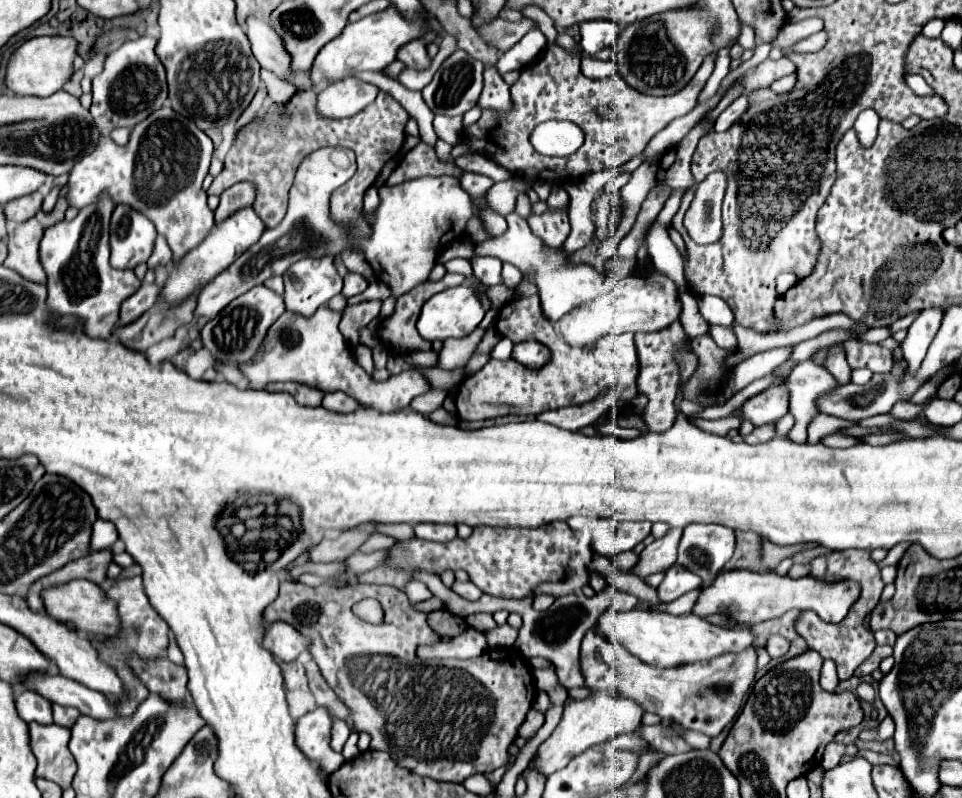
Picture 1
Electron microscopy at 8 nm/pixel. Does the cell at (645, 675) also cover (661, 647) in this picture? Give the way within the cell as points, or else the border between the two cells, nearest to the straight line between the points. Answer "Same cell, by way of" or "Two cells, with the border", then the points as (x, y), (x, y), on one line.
Two cells, with the border (604, 638), (612, 642), (612, 644), (625, 648), (633, 657), (639, 658), (642, 662), (660, 668), (676, 667), (715, 658)

